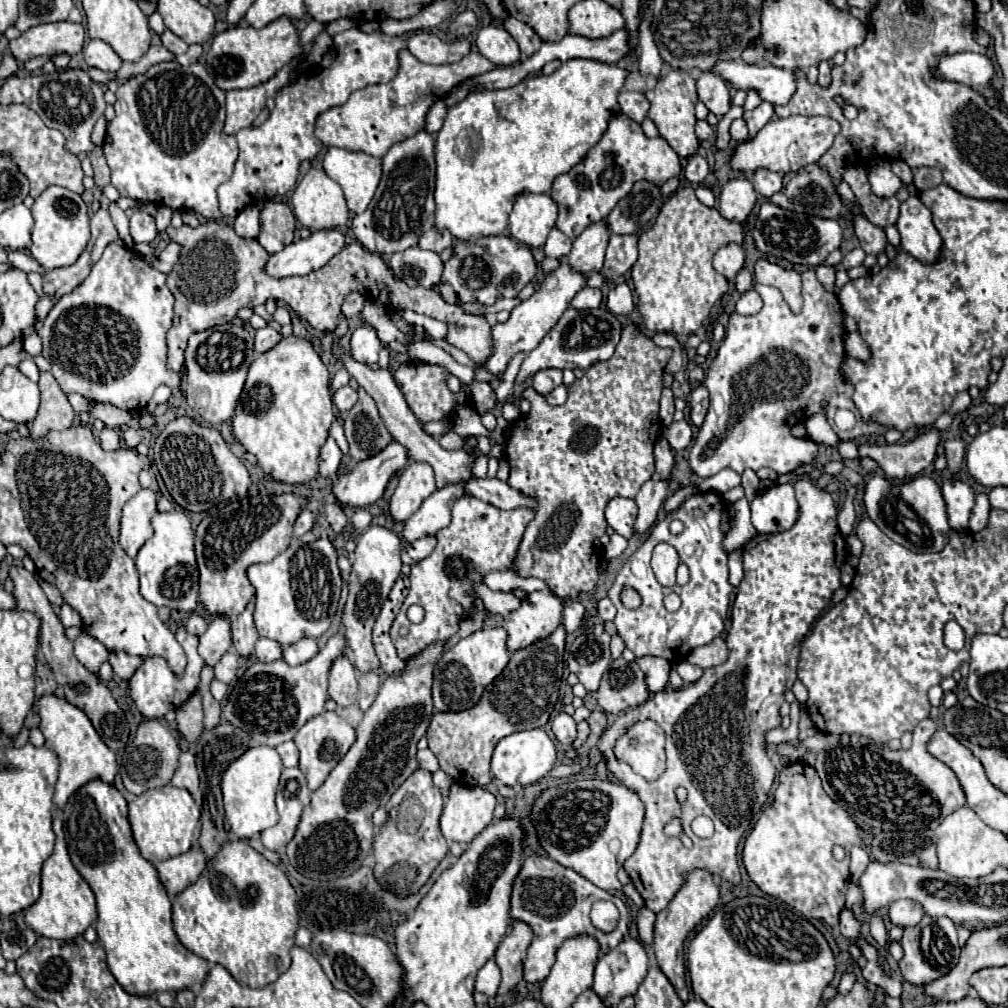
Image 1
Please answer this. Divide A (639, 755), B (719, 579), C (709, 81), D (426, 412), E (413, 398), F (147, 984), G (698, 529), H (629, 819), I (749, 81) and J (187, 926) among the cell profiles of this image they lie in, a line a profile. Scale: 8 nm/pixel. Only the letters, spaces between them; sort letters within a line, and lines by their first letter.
A
B G
C
D E
F
H
I
J

